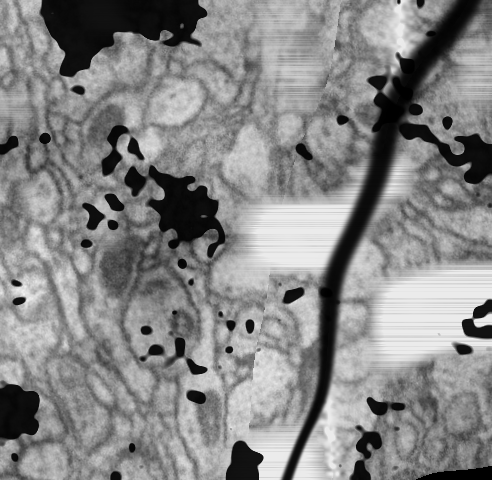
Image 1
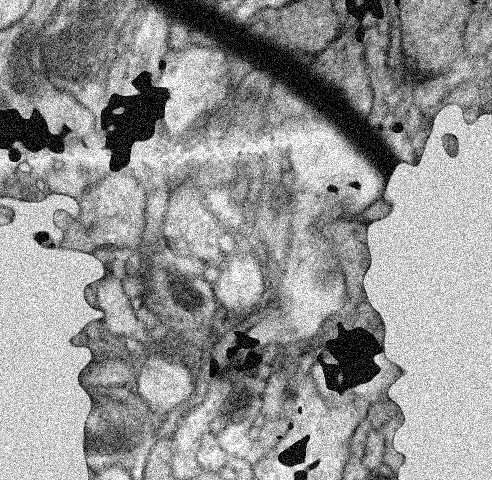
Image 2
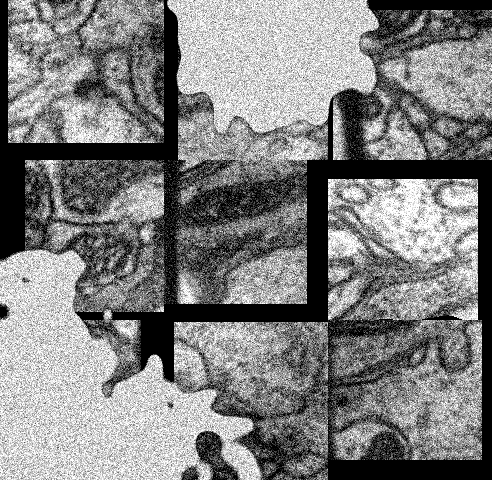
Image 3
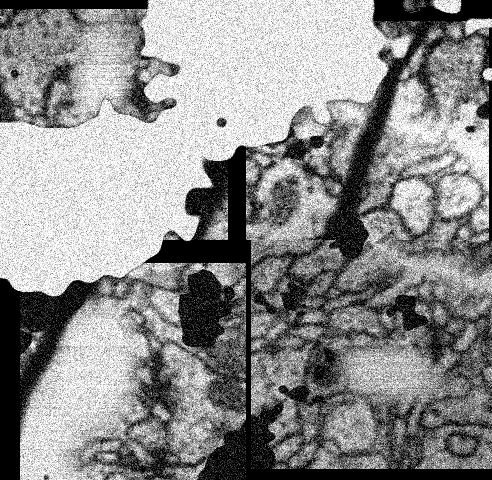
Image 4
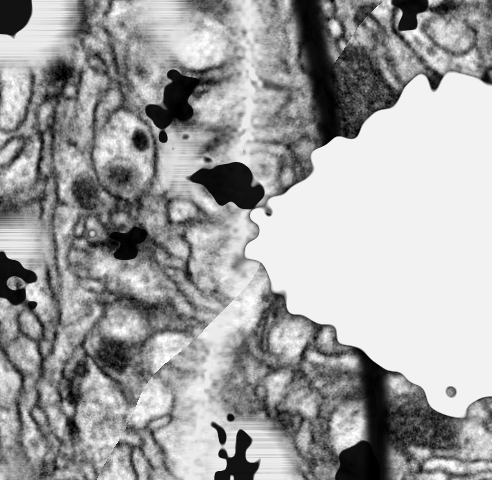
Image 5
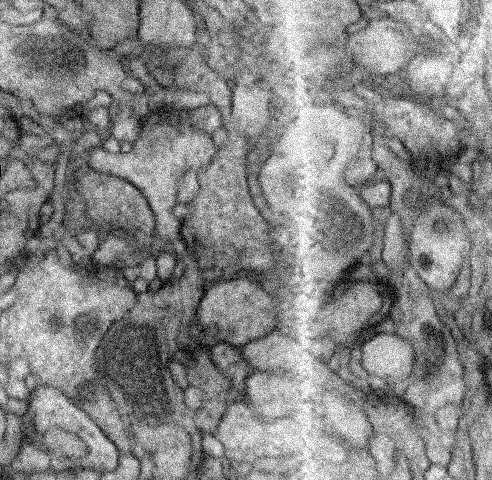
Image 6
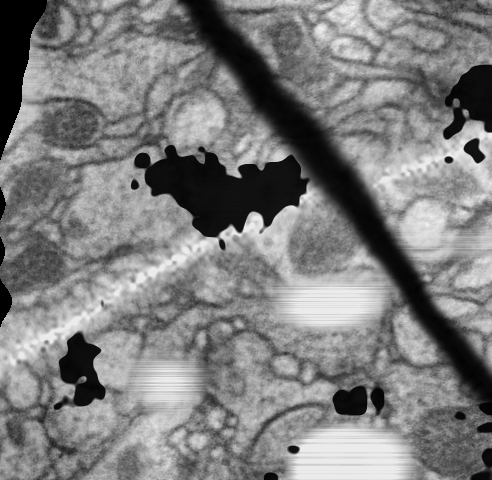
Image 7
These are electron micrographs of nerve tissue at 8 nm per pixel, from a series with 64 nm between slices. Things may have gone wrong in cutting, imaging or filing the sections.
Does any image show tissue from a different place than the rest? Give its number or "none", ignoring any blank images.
3

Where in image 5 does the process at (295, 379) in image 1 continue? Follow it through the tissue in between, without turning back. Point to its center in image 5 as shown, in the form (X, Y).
(200, 44)

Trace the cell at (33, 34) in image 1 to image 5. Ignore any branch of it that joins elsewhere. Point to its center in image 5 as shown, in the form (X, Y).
(61, 427)

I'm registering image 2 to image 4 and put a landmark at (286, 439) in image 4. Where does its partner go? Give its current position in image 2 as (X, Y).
(383, 442)

